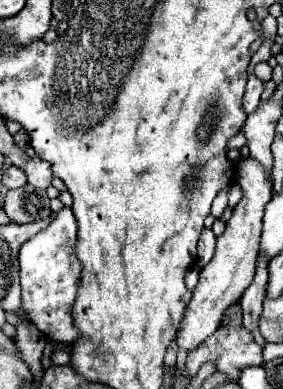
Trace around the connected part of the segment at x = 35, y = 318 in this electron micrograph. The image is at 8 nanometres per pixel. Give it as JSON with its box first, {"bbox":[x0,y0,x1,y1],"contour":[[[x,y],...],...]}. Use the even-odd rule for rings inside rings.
{"bbox":[20,208,80,344],"contour":[[[62,208],[54,214],[52,222],[30,238],[20,248],[20,284],[22,284],[22,302],[28,318],[36,324],[36,328],[50,340],[72,344],[78,338],[78,332],[72,324],[72,304],[78,290],[80,278],[80,262],[74,254],[76,248],[76,218],[70,208]]]}

